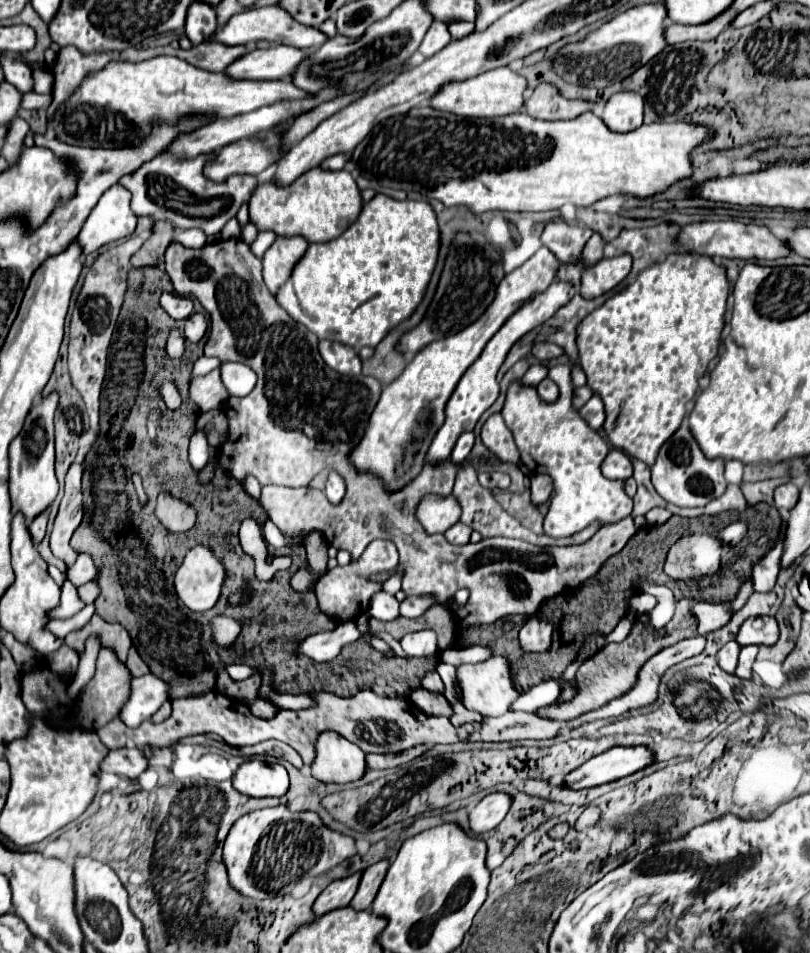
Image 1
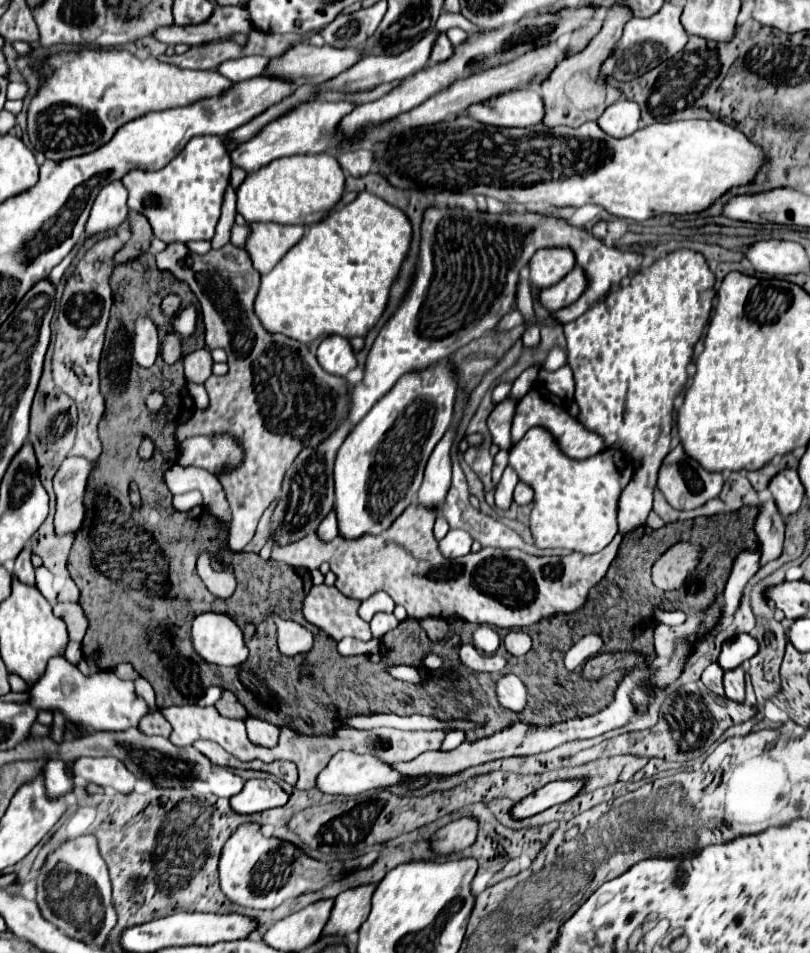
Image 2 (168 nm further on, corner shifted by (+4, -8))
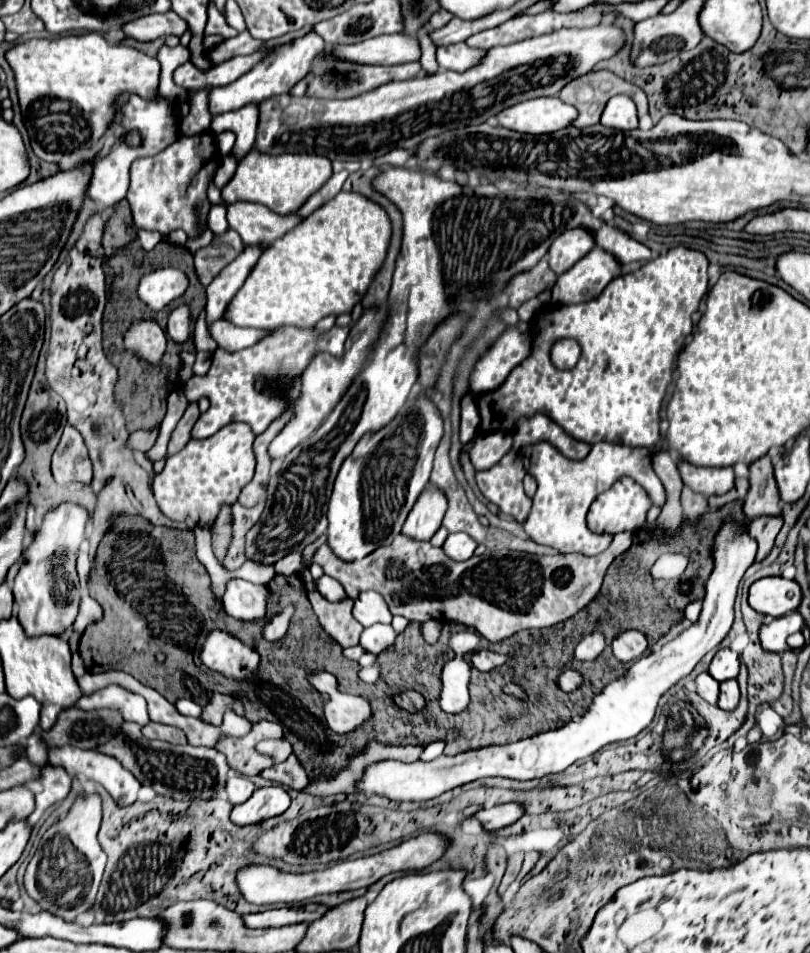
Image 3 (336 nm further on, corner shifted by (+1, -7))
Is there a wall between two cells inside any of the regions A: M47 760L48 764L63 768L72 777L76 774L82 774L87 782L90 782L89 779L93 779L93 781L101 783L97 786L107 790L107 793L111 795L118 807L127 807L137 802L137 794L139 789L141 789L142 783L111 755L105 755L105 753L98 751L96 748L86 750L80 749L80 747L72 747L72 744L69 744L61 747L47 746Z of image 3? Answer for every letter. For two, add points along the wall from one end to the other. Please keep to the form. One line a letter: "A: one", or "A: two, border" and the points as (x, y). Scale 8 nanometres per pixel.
A: one

